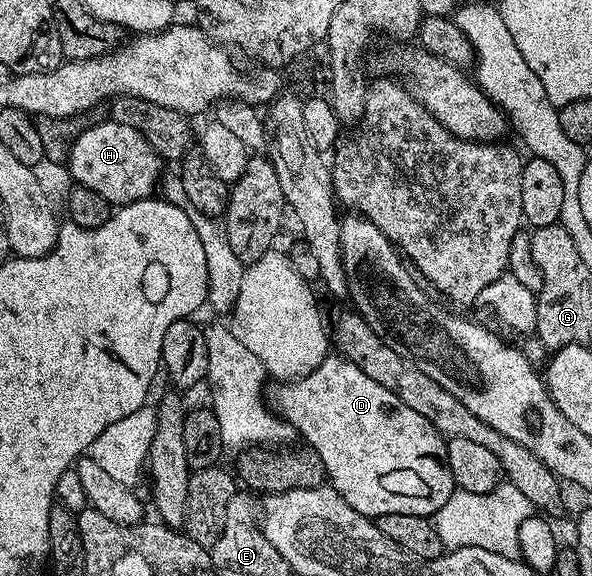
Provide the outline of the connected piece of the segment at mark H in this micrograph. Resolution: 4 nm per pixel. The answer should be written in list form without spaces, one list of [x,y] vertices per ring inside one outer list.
[[[105,120],[99,125],[91,124],[83,129],[74,140],[68,162],[70,173],[74,176],[73,184],[96,191],[96,195],[100,195],[114,207],[153,198],[163,176],[162,158],[150,146],[148,139],[144,139],[144,135],[136,131],[136,127],[124,127],[124,123]]]

